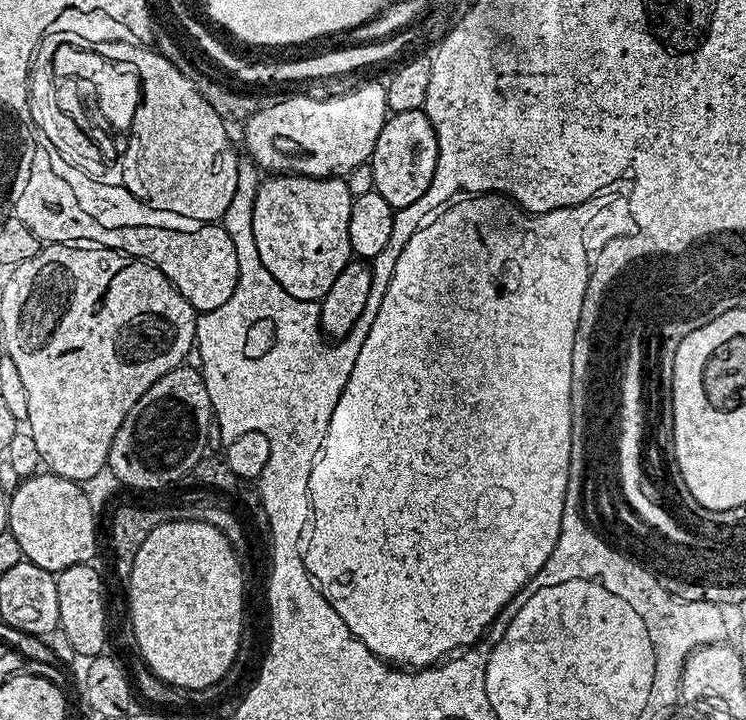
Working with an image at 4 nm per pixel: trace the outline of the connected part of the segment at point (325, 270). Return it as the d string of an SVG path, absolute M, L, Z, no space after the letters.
M272 174L267 178L261 179L260 188L256 191L254 206L252 207L254 210L254 242L258 242L258 258L262 258L262 266L266 266L266 270L270 270L270 274L274 274L278 286L282 286L282 290L286 290L286 294L290 294L299 300L315 300L319 302L324 299L324 295L328 293L330 286L334 286L334 278L338 278L338 274L342 274L342 270L348 265L348 261L353 255L350 238L348 237L353 199L348 189L347 179L344 178Z

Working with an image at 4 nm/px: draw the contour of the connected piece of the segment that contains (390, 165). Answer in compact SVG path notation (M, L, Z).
M415 108L405 112L392 112L385 120L382 130L378 134L378 142L372 151L372 173L374 174L374 190L390 202L394 210L399 210L418 202L422 194L432 185L432 179L436 173L436 163L438 162L438 138L430 118L423 110Z

